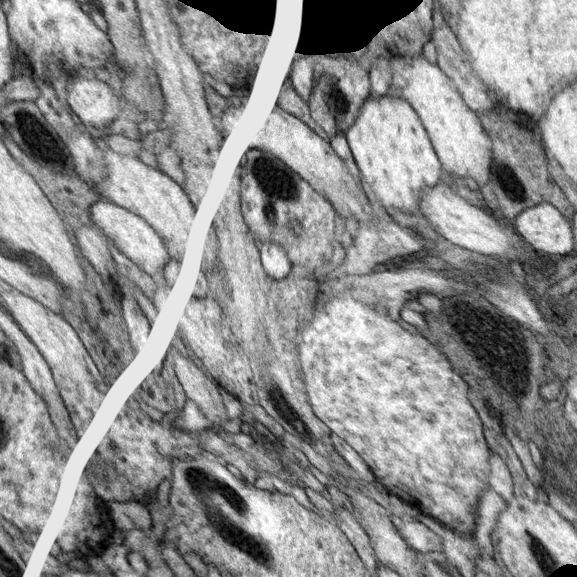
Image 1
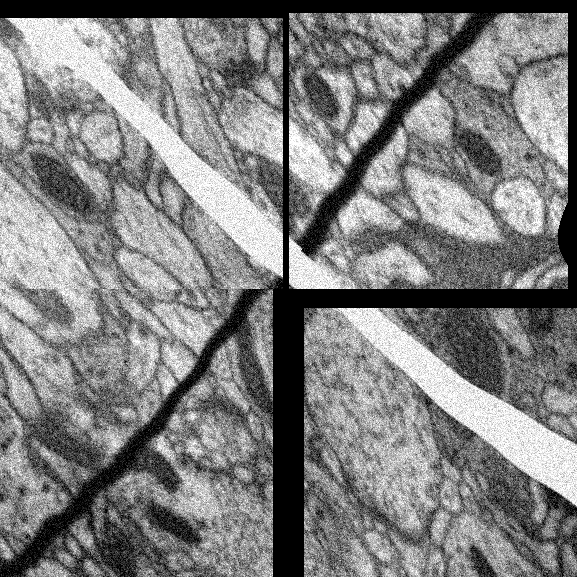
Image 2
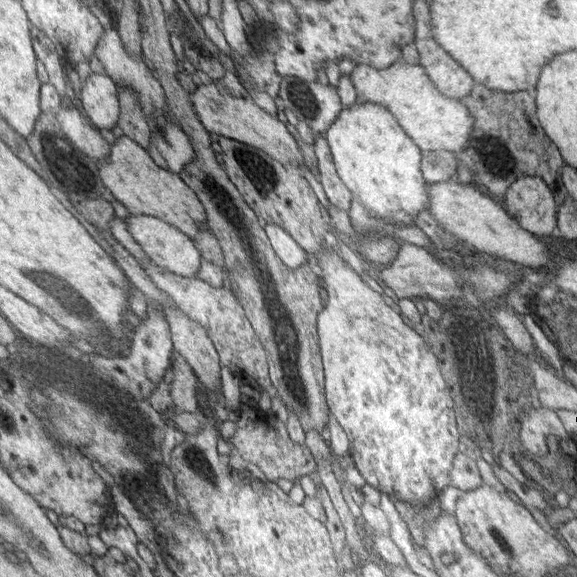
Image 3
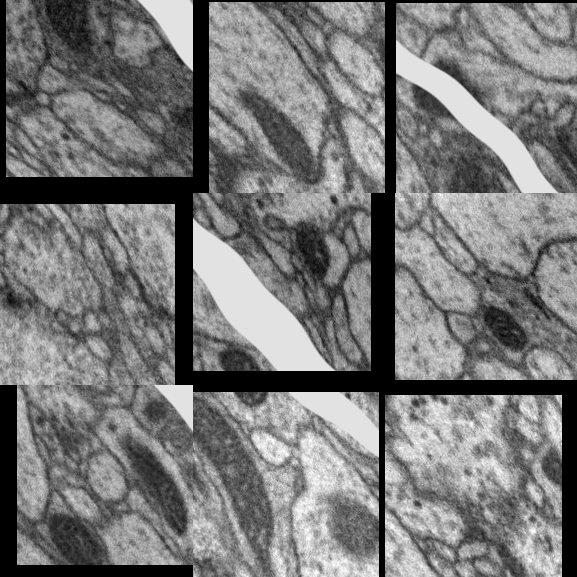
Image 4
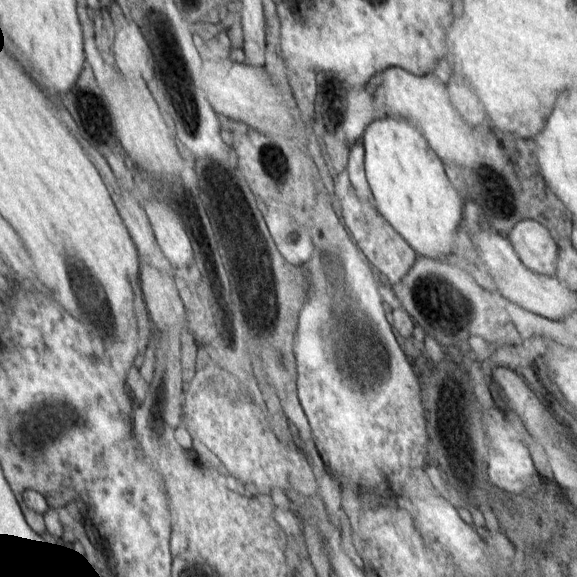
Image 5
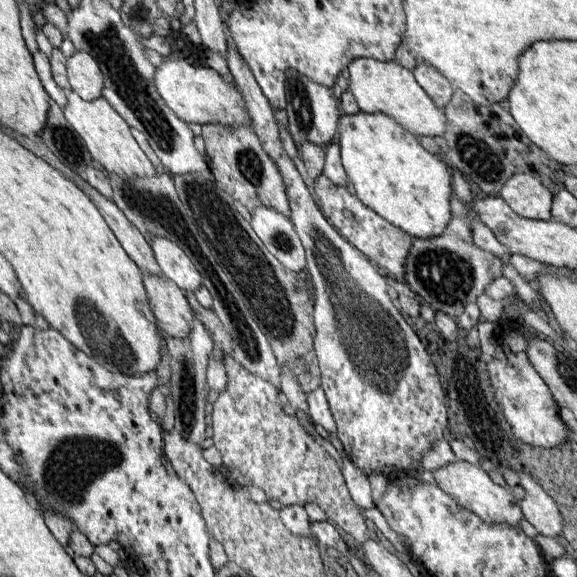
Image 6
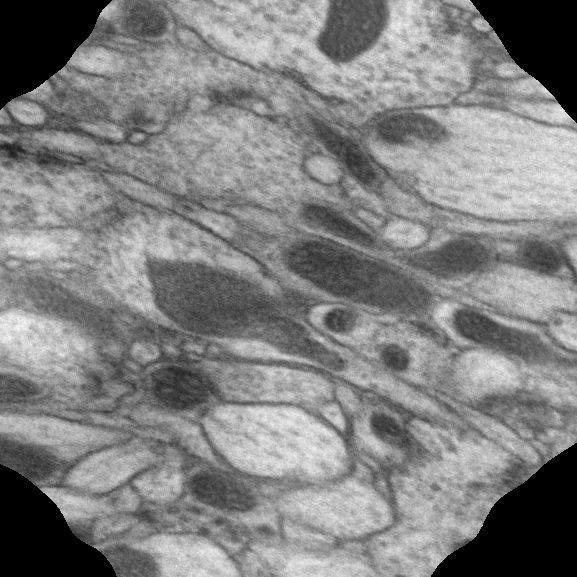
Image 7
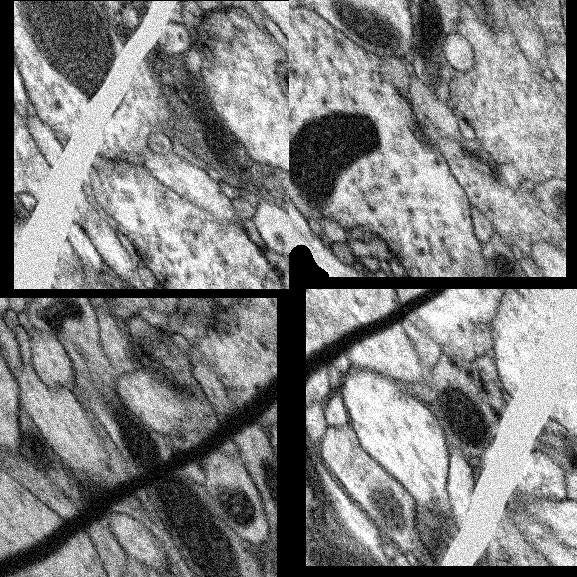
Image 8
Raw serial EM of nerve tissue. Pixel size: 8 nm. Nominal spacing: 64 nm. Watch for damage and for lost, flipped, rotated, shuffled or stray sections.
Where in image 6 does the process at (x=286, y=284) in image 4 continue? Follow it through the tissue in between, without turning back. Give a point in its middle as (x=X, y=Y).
(x=199, y=95)

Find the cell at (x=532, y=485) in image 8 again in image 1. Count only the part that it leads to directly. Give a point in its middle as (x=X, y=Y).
(x=546, y=229)

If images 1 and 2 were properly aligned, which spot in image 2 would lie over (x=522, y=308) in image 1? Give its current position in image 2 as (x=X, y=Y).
(x=504, y=315)

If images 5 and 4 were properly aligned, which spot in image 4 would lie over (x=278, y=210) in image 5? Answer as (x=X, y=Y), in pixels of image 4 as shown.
(x=257, y=424)

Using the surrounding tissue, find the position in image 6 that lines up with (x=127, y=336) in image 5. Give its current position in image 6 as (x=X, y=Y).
(x=148, y=365)

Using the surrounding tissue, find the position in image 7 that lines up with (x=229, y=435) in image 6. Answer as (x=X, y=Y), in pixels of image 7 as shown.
(x=261, y=134)

